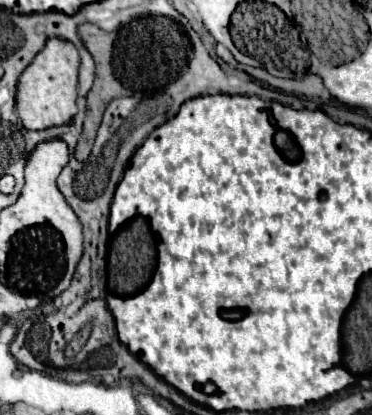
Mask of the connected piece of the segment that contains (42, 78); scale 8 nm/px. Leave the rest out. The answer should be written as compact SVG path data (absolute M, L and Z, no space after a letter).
M50 37L34 61L24 69L18 81L16 107L18 117L26 129L48 129L66 125L76 115L76 83L78 83L80 57L70 41Z

